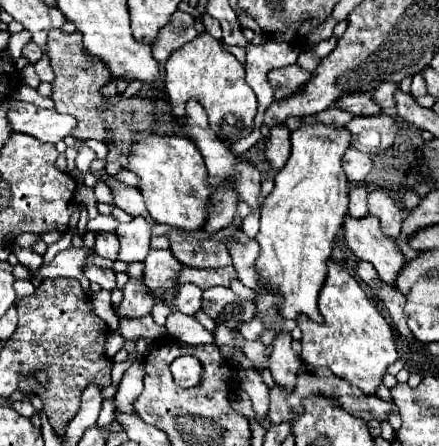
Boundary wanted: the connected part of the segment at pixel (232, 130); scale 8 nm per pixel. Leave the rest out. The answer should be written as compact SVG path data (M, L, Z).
M209 33L197 35L193 41L183 45L181 49L177 49L167 59L167 63L165 63L165 91L167 91L167 101L169 101L171 111L173 111L175 117L185 117L185 103L189 99L197 99L207 111L211 129L227 145L247 137L251 133L251 129L253 129L253 117L257 115L257 97L255 97L253 89L245 81L245 67L231 53L223 51L221 43L217 39L213 39Z

